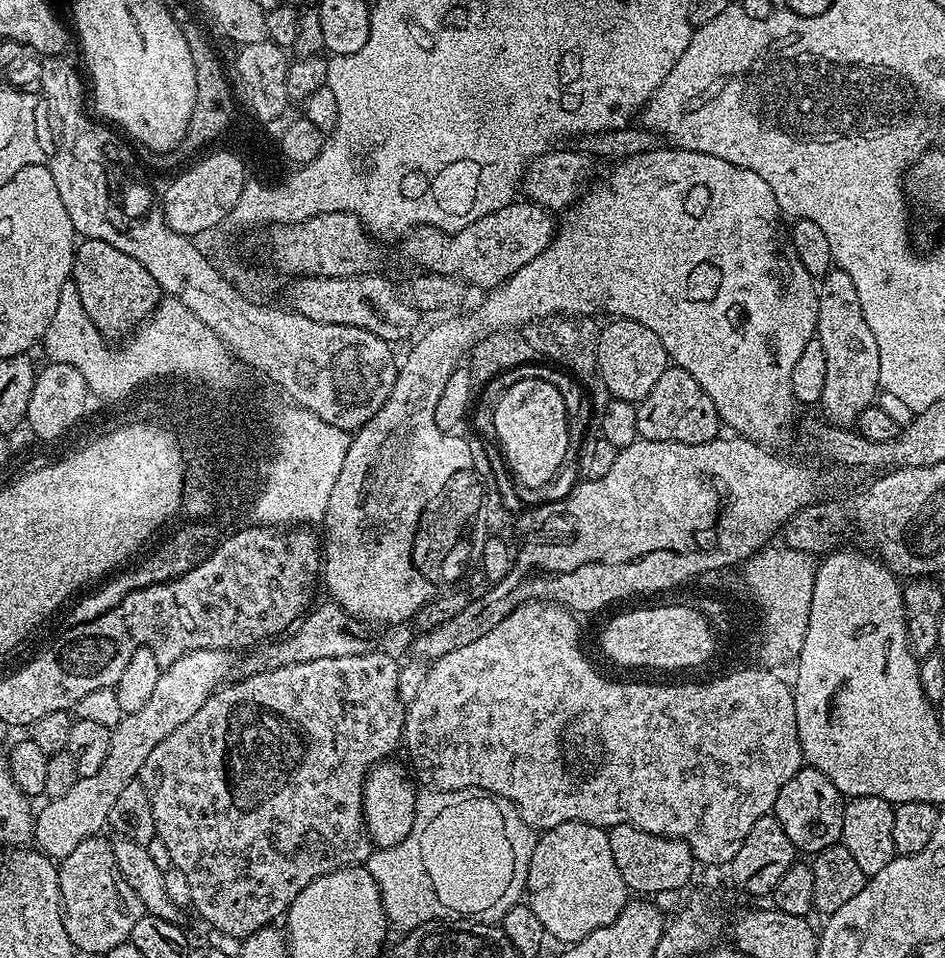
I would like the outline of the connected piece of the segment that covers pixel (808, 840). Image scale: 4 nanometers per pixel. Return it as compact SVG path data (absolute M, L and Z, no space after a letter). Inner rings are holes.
M805 766L800 769L798 774L794 774L794 778L790 778L790 782L786 782L786 786L782 786L776 799L774 815L776 821L782 826L782 830L786 830L786 838L790 838L790 842L797 850L801 853L815 854L832 847L833 844L841 843L840 835L842 834L845 803L845 797L841 796L840 791L834 786L834 782L830 782L830 778L826 778L826 774Z

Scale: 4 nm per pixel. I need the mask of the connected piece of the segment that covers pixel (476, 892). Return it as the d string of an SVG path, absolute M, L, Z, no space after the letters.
M424 790L416 798L414 826L410 826L410 834L406 834L406 838L402 842L398 842L398 846L394 846L393 848L376 848L373 850L368 855L366 867L380 891L380 897L384 903L384 913L386 914L388 923L395 931L397 928L397 933L403 934L409 932L411 928L417 928L431 920L447 917L444 916L447 912L458 911L460 904L456 900L488 900L487 919L492 922L500 922L503 921L505 914L514 905L521 903L522 897L525 895L528 886L528 867L530 866L530 858L534 854L534 846L537 839L537 833L520 817L520 809L509 800L501 800L491 794L465 794L463 792Z

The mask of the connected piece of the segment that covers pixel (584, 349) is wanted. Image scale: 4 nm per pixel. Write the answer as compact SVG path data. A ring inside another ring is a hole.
M589 316L551 317L547 320L533 321L525 325L522 334L540 358L546 356L551 359L548 359L551 363L569 370L569 373L584 388L593 411L599 414L612 397L598 370L597 338L600 326L596 322L593 317Z

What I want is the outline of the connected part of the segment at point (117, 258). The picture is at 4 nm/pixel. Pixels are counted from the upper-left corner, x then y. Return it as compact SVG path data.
M84 238L77 243L71 283L76 285L78 298L82 298L82 310L86 310L90 322L94 322L94 326L105 338L127 337L151 316L162 299L158 282L150 276L149 270L142 263L101 240Z

